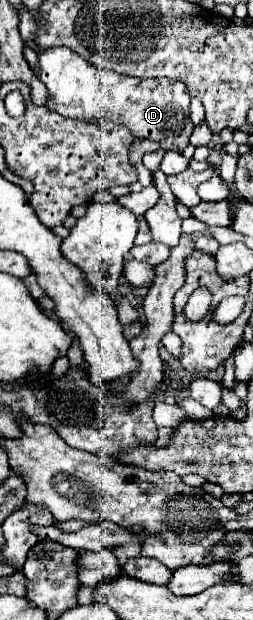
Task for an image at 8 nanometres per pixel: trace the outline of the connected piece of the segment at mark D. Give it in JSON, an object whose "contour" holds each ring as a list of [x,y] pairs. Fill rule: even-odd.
{"contour":[[[50,47],[38,53],[38,69],[36,77],[46,85],[48,89],[48,101],[46,107],[50,111],[58,111],[64,117],[86,117],[94,121],[106,121],[112,119],[116,123],[126,125],[134,137],[140,139],[152,139],[158,141],[164,151],[184,151],[188,145],[190,133],[192,133],[192,121],[190,121],[190,95],[186,91],[186,85],[176,79],[138,79],[130,75],[118,75],[114,71],[94,69],[86,59],[82,59],[78,53],[74,53],[68,47]]]}

